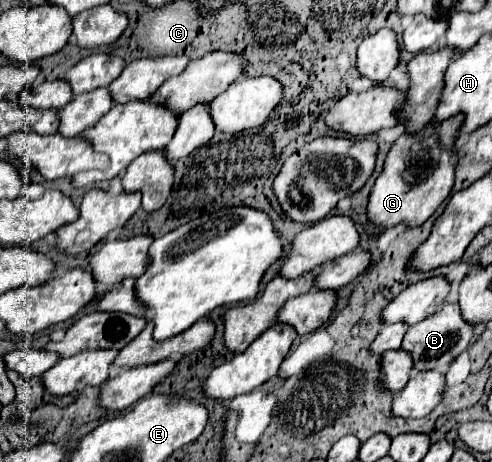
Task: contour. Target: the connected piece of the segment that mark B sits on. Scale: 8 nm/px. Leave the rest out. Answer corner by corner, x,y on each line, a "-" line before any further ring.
448,304
442,312
428,316
426,320
410,326
402,340
402,350
412,354
414,370
442,370
446,364
450,364
454,358
458,358
472,342
474,342
474,326
468,326
468,322
460,316
458,304

